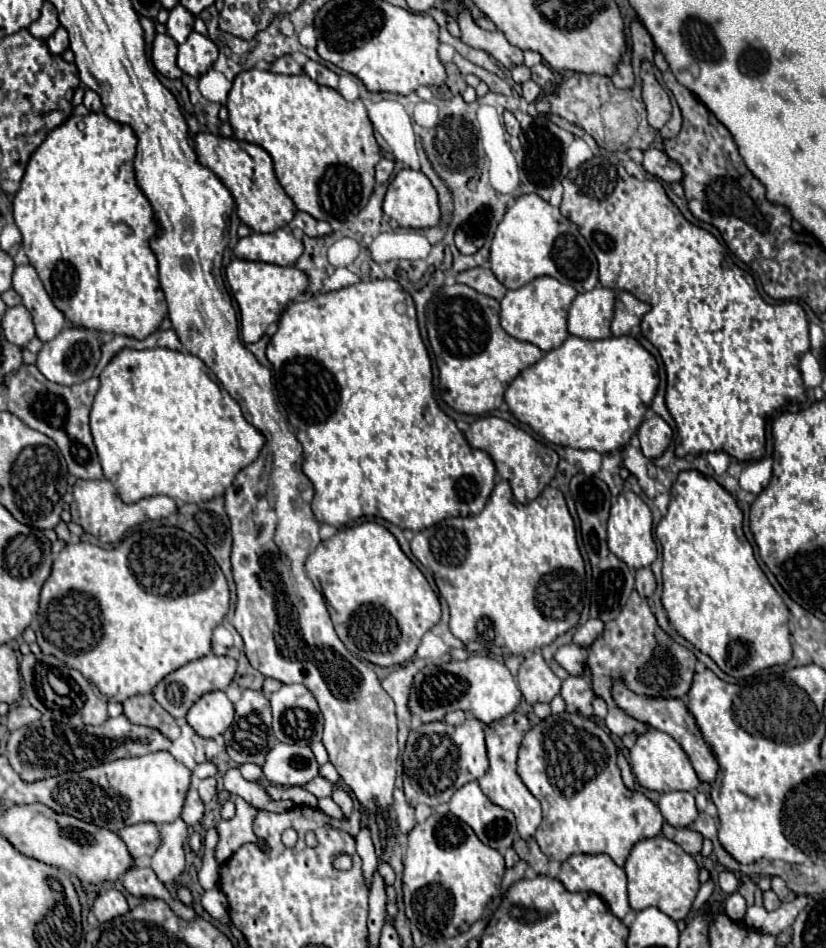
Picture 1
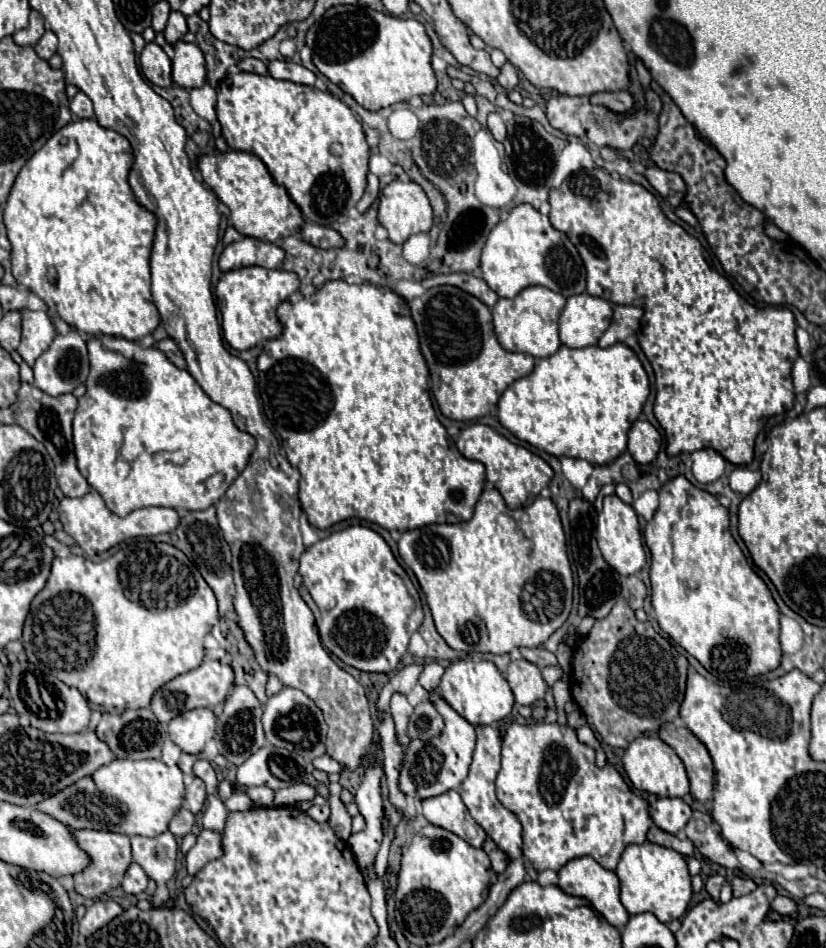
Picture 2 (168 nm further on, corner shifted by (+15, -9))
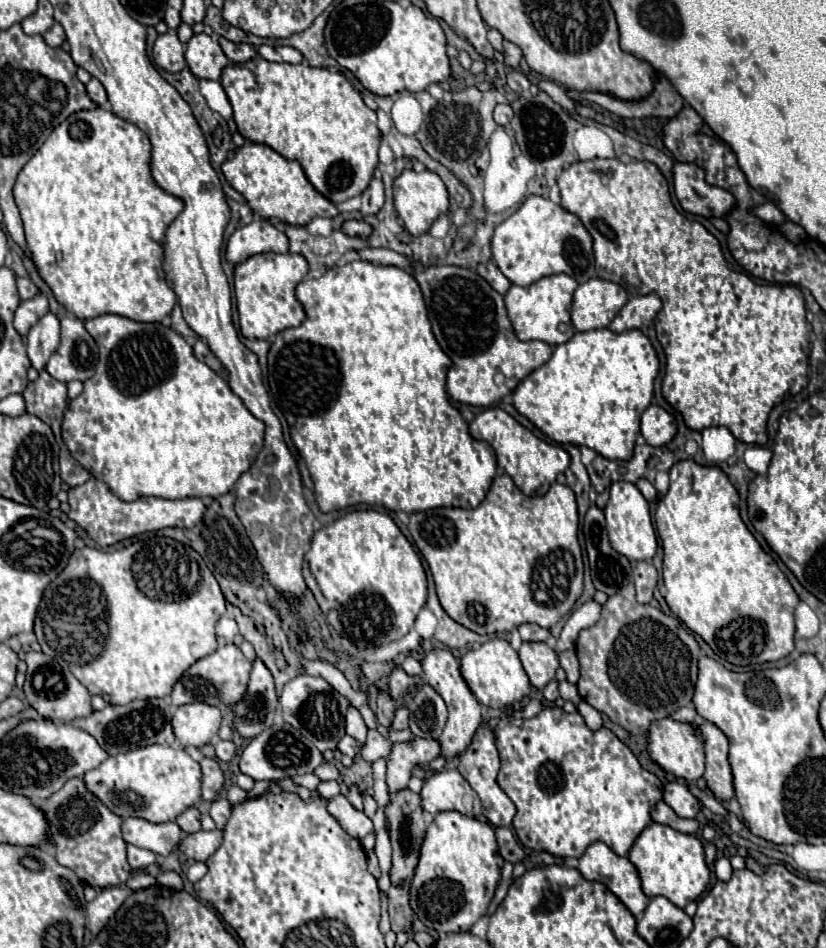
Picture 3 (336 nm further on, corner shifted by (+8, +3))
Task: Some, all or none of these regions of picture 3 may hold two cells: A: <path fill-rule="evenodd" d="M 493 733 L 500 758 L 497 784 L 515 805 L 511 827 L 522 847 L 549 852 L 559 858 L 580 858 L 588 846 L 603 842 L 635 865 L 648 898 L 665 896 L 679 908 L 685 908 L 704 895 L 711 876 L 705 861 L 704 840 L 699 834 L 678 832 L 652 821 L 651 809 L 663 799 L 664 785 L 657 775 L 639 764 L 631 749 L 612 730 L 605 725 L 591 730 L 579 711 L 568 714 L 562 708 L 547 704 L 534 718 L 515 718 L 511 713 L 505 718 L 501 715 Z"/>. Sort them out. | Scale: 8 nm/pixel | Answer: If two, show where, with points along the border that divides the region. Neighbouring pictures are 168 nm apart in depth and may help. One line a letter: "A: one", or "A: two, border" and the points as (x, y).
A: two, border (652, 822), (634, 840), (627, 852), (627, 856)

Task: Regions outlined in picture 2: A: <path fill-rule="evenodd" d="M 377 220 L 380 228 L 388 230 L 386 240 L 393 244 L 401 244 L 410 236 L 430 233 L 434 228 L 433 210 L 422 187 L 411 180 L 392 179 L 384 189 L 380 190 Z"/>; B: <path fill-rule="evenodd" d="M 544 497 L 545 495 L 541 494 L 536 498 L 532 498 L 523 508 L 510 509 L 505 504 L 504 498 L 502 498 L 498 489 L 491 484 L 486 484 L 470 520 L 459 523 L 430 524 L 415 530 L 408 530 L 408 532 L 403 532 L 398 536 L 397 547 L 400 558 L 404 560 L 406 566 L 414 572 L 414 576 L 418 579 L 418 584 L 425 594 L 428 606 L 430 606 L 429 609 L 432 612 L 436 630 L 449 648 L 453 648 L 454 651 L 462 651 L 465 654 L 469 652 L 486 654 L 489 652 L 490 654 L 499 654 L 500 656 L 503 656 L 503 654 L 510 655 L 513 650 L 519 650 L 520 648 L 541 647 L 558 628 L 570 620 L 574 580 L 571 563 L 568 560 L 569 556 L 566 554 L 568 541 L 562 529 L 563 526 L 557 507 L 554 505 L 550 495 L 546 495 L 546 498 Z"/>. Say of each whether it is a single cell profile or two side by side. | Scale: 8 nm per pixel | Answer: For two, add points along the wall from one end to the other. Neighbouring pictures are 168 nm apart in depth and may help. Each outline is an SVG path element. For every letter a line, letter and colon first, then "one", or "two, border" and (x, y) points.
A: one
B: one

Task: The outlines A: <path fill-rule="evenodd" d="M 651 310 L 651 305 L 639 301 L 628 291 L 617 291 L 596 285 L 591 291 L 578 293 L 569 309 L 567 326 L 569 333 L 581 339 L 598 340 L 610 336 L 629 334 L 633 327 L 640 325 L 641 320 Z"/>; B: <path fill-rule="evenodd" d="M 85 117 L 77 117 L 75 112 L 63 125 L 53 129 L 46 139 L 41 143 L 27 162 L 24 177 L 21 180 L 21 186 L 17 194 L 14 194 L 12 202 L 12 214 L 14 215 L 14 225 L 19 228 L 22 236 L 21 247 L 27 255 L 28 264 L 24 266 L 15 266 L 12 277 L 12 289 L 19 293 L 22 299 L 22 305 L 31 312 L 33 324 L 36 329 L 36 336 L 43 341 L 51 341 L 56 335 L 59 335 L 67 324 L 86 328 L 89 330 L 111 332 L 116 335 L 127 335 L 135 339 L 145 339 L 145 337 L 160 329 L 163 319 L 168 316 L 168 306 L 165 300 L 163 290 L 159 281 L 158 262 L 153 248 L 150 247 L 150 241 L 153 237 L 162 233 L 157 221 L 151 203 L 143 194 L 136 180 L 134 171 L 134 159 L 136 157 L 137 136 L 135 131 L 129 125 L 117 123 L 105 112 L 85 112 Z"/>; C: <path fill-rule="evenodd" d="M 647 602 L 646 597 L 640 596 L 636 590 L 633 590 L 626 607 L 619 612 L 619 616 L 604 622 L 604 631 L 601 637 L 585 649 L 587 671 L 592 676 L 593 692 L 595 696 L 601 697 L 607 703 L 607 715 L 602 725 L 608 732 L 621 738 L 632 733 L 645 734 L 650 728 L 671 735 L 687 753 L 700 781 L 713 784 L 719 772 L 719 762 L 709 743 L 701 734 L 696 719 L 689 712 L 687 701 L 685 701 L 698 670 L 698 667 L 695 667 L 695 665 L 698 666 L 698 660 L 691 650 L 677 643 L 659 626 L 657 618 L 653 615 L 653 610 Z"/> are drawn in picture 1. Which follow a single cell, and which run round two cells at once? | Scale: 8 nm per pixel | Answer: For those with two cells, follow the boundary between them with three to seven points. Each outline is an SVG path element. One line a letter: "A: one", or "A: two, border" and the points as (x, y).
A: two, border (617, 291), (615, 293), (613, 314), (610, 322), (612, 335)
B: two, border (28, 264), (34, 268), (50, 299), (63, 313), (67, 323)
C: two, border (684, 699), (642, 696), (617, 681), (612, 686), (612, 697), (616, 703), (650, 727)

